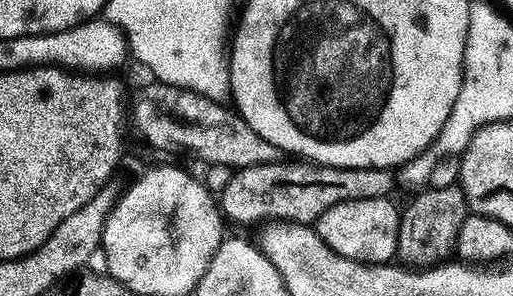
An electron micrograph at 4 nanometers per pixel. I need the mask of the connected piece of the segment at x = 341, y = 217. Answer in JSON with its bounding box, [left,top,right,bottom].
[315,198,402,263]

